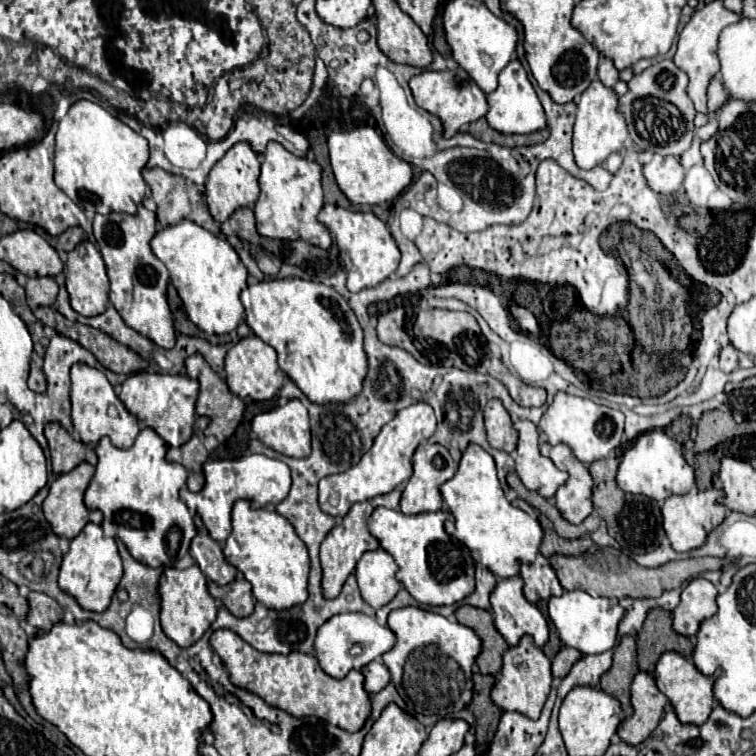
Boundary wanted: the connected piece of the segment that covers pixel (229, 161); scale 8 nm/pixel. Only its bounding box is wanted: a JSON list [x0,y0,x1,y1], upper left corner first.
[205,142,259,222]

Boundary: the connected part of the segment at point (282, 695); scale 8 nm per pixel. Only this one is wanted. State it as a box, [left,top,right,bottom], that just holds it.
[211,630,371,732]

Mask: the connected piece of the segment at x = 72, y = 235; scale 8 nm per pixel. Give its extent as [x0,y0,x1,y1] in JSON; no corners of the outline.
[49,228,83,252]

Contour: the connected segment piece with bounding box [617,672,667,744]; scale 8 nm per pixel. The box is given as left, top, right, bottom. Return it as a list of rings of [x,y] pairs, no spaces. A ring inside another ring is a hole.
[[[637,672],[631,684],[631,704],[635,712],[631,718],[619,724],[617,734],[629,744],[641,744],[657,728],[667,704],[667,696],[659,692],[651,674]]]

